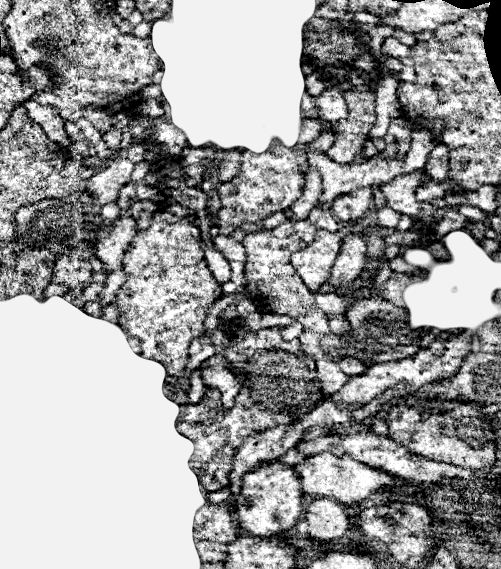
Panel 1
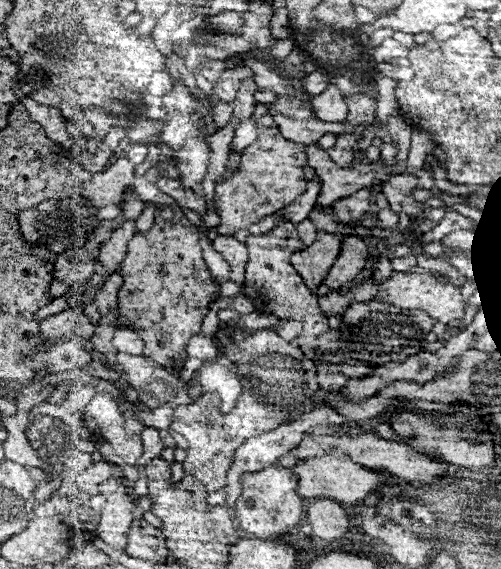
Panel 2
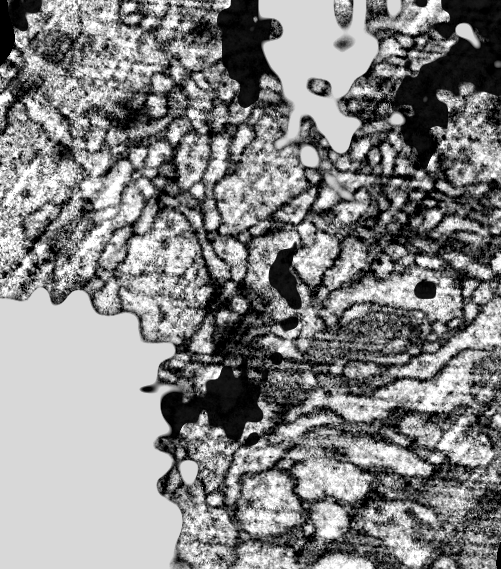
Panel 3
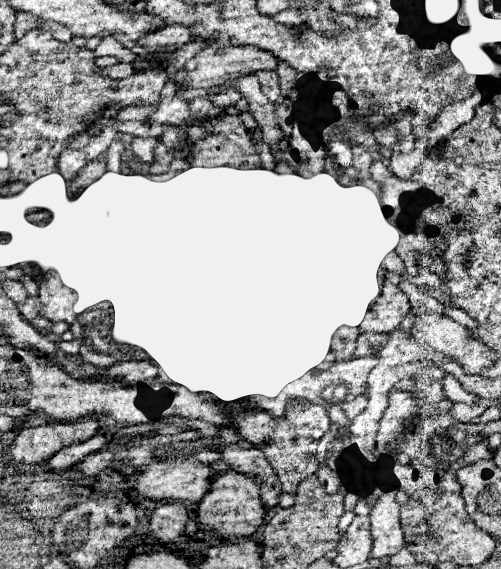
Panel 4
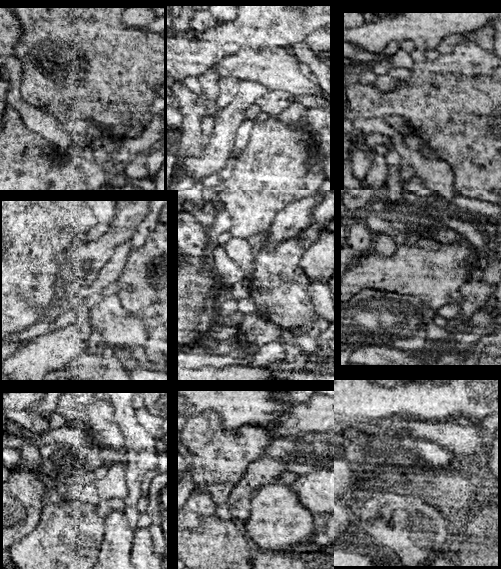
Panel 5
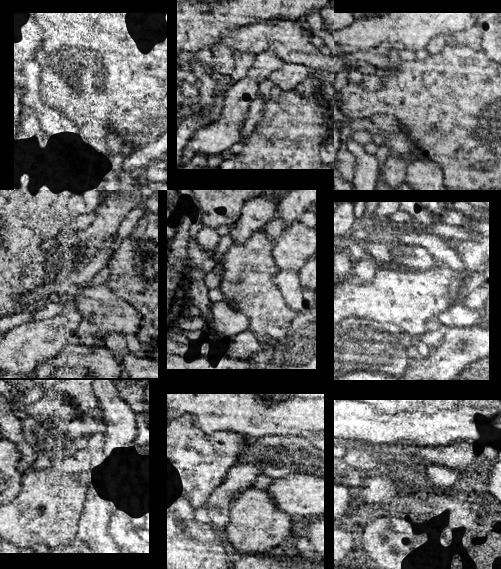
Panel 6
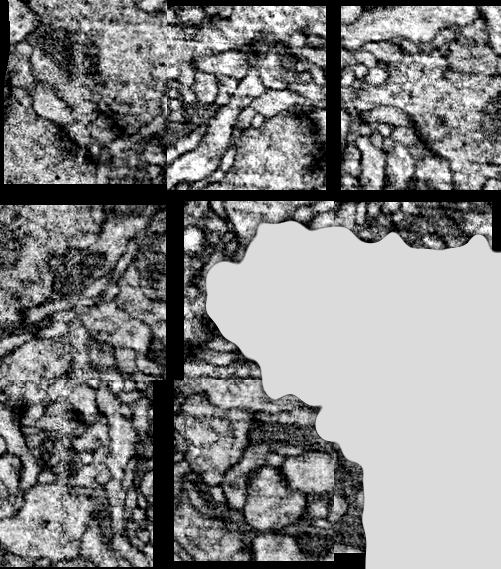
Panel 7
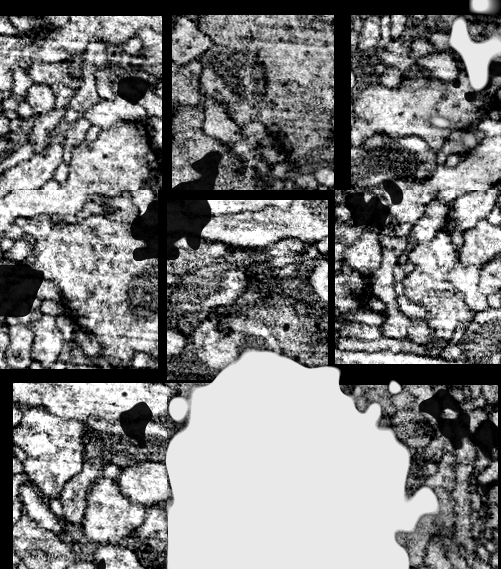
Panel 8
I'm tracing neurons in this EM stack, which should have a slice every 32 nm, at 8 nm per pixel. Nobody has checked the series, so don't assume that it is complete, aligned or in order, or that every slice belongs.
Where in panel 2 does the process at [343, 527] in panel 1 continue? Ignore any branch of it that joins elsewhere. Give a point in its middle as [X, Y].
[329, 521]

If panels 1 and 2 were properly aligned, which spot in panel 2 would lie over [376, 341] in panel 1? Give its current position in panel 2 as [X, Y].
[376, 341]

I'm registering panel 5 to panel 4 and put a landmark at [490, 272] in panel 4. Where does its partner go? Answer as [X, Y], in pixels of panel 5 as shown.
[11, 283]

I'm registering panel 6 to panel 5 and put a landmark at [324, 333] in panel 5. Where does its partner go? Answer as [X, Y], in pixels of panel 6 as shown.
[295, 323]

